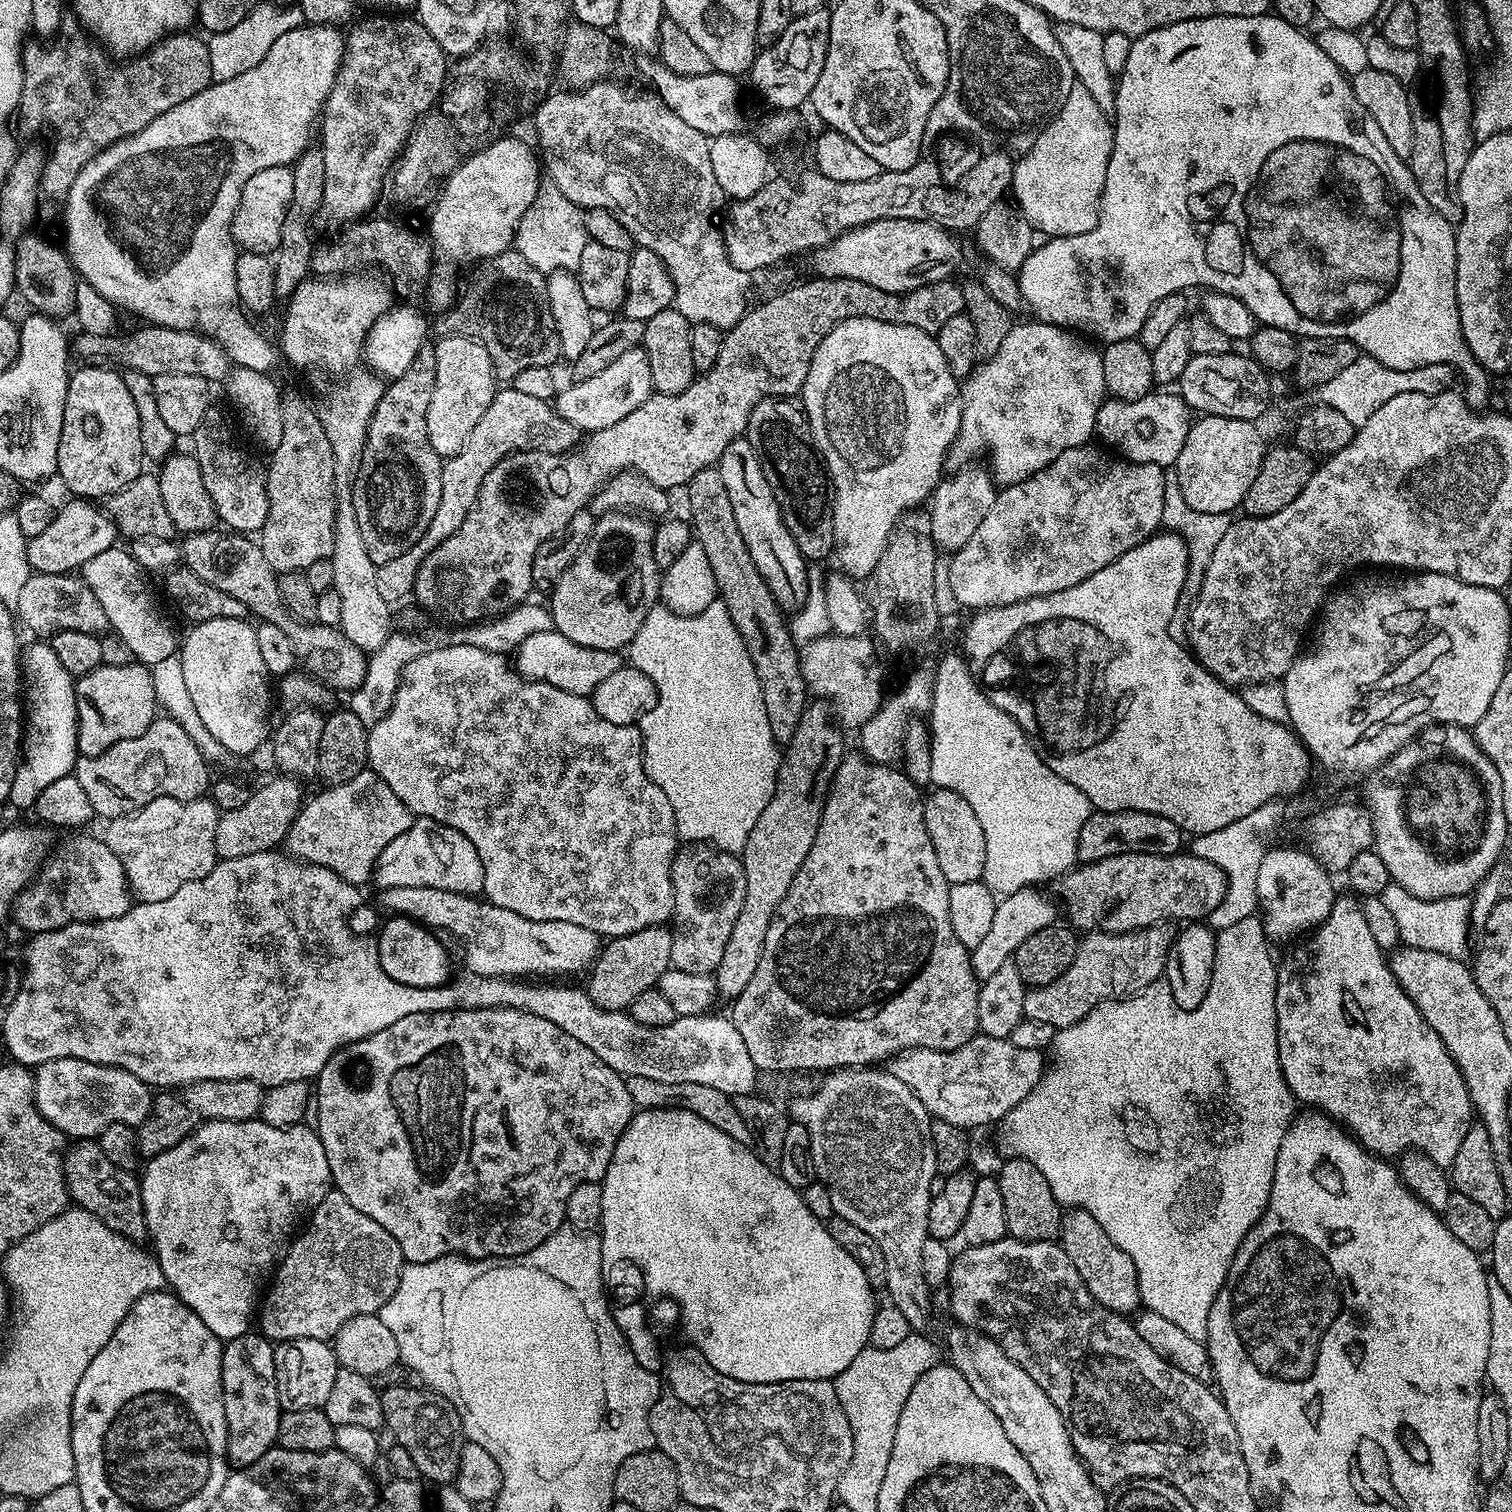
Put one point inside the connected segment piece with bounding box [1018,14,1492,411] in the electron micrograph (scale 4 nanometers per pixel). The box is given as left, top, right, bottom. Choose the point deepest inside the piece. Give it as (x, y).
(1242, 162)

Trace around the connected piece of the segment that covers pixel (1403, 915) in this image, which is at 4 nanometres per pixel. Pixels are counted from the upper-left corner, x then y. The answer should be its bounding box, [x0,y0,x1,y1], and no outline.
[1386,883,1472,957]

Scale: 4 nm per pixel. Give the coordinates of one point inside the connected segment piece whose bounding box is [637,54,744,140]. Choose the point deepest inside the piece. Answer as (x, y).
(710, 103)

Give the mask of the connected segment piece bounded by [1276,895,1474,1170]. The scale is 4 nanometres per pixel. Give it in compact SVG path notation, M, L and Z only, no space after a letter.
M1341 895L1334 902L1327 918L1311 935L1299 941L1300 948L1292 948L1284 957L1279 957L1276 970L1276 1017L1278 1058L1282 1066L1282 1078L1286 1080L1286 1086L1301 1105L1308 1104L1304 1106L1332 1117L1337 1124L1355 1136L1368 1152L1381 1158L1388 1158L1391 1157L1391 1152L1401 1154L1409 1149L1416 1149L1428 1155L1441 1169L1451 1169L1454 1154L1458 1154L1458 1145L1462 1143L1462 1138L1466 1138L1466 1130L1470 1130L1474 1123L1474 1109L1468 1087L1459 1066L1446 1050L1442 1038L1438 1038L1434 1029L1424 1021L1424 1015L1418 1010L1418 1006L1414 1006L1406 990L1402 990L1398 978L1394 978L1392 965L1386 959L1385 949L1380 948L1378 942L1374 942L1374 934L1370 934L1370 926L1366 926L1366 918L1360 909L1360 900L1348 896Z

